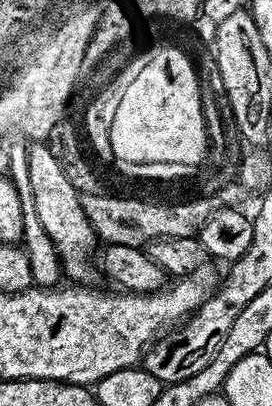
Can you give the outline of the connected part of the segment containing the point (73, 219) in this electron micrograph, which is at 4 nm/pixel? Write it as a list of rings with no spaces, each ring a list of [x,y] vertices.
[[[44,142],[31,143],[28,147],[28,156],[34,207],[46,235],[56,246],[63,277],[76,284],[95,283],[92,281],[95,280],[96,274],[98,278],[98,266],[94,261],[98,254],[98,239],[90,220],[86,220],[86,212],[80,203],[80,191],[74,188],[74,184],[70,184],[70,180],[66,180],[62,164],[54,160],[54,152],[50,152],[50,148]]]

